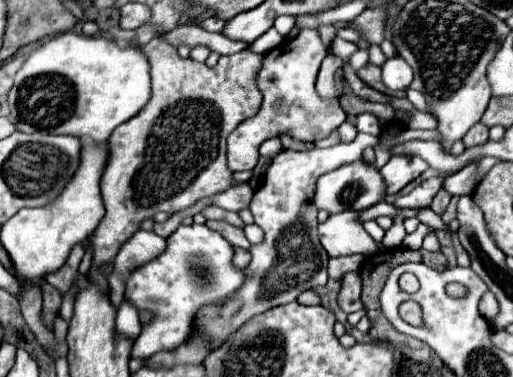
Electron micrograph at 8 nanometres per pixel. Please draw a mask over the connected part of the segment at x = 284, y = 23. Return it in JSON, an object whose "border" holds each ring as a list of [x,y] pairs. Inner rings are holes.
{"border":[[[279,16],[275,20],[275,28],[281,36],[287,36],[291,32],[291,28],[295,26],[295,16]]]}

